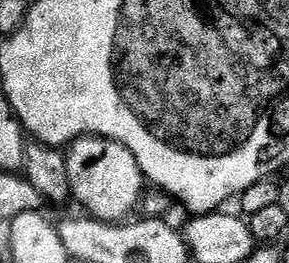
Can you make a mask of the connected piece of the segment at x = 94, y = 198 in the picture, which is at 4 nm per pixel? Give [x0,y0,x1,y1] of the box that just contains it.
[65,135,144,223]

